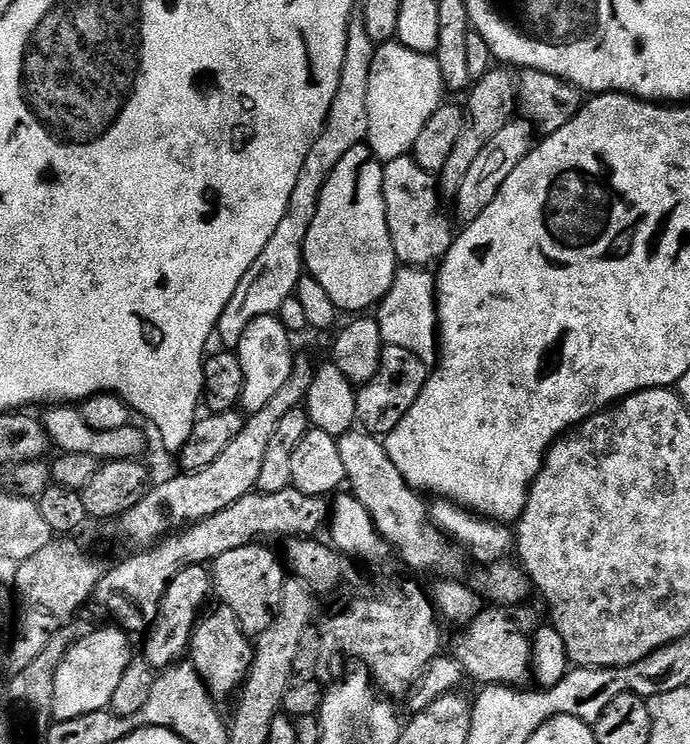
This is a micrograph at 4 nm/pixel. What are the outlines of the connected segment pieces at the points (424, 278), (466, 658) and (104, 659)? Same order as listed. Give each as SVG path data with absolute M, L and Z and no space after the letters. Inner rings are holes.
M401 267L390 290L375 309L374 318L380 327L385 345L402 346L429 366L438 360L438 317L436 315L436 276L423 268Z
M485 606L469 624L457 631L450 655L460 664L465 677L477 680L477 685L507 684L510 688L520 688L532 675L532 641L529 633L524 633L500 606Z
M116 630L112 640L104 632L92 632L84 636L56 664L52 719L69 720L82 714L103 712L109 707L116 691L125 683L124 671L128 668L128 652L124 649L125 633Z

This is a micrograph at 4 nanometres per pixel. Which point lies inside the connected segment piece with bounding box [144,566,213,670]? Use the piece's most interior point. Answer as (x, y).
(176, 622)

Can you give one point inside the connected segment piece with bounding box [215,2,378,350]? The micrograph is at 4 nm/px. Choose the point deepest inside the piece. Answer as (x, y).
(276, 273)

